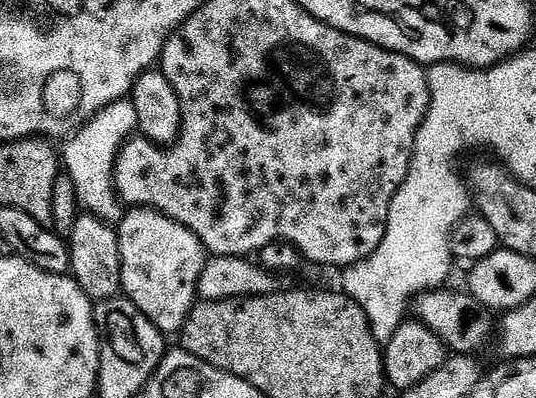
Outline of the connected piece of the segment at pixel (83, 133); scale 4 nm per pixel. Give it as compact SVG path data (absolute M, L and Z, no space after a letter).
M124 98L100 110L92 120L88 120L78 132L64 143L68 143L64 148L61 148L61 164L65 169L66 176L73 178L73 186L77 190L80 205L90 215L96 216L98 220L106 220L112 226L118 225L125 215L124 205L119 199L119 193L115 190L115 163L123 145L132 139L131 135L136 135L138 126L137 110L131 105L130 99Z

